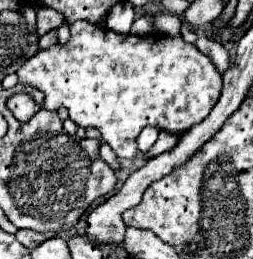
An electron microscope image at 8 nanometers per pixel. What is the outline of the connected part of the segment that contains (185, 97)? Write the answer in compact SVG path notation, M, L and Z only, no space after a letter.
M86 20L72 22L70 40L66 44L54 44L48 50L40 50L24 62L16 76L20 84L30 84L46 96L44 106L48 110L64 106L68 108L72 122L82 128L96 128L118 158L136 158L136 138L144 126L154 126L170 134L182 134L190 126L202 122L214 108L222 90L222 76L216 72L210 58L196 46L186 44L182 36L116 34Z

